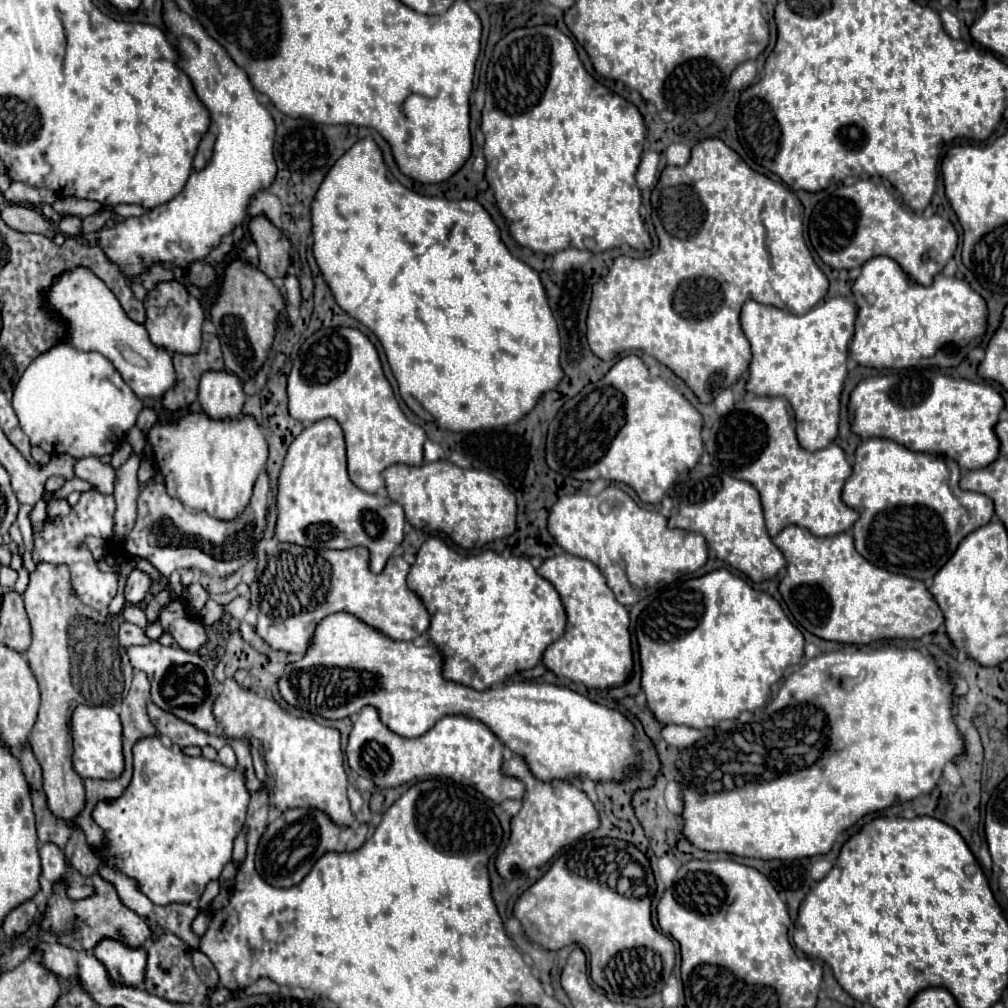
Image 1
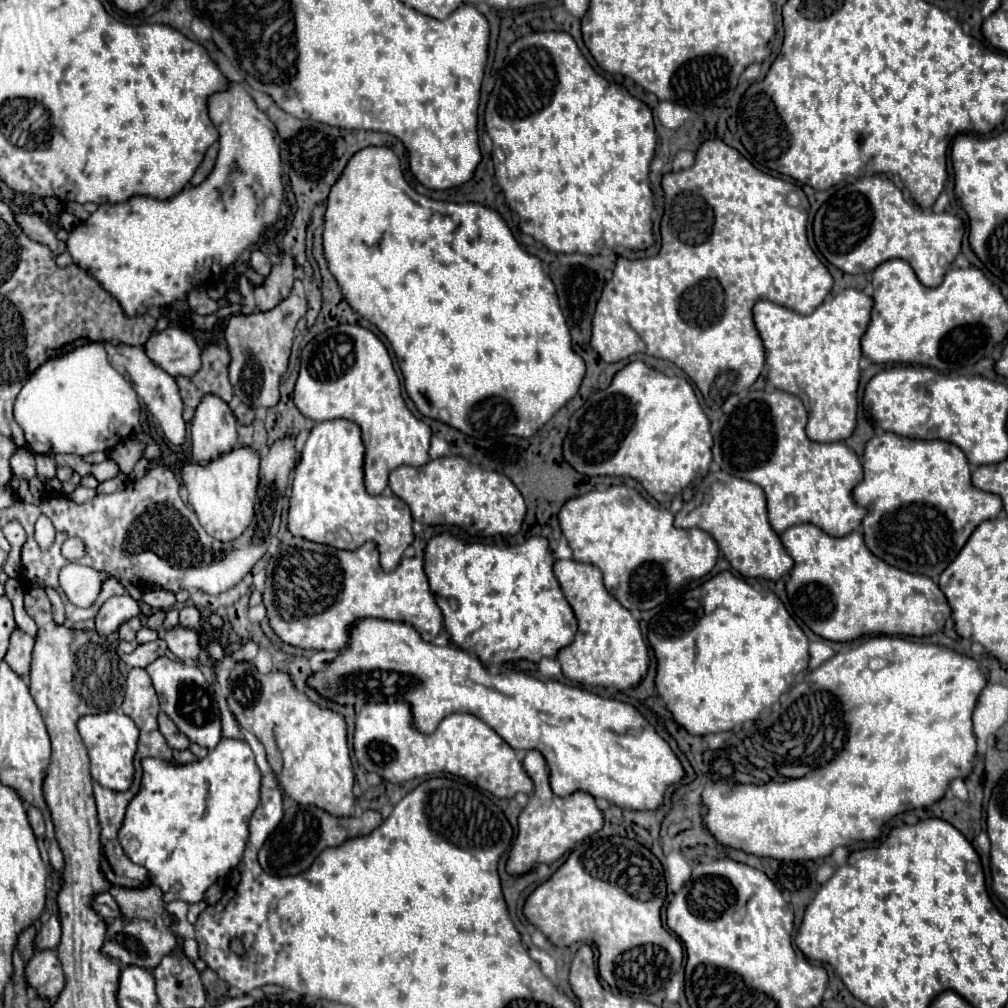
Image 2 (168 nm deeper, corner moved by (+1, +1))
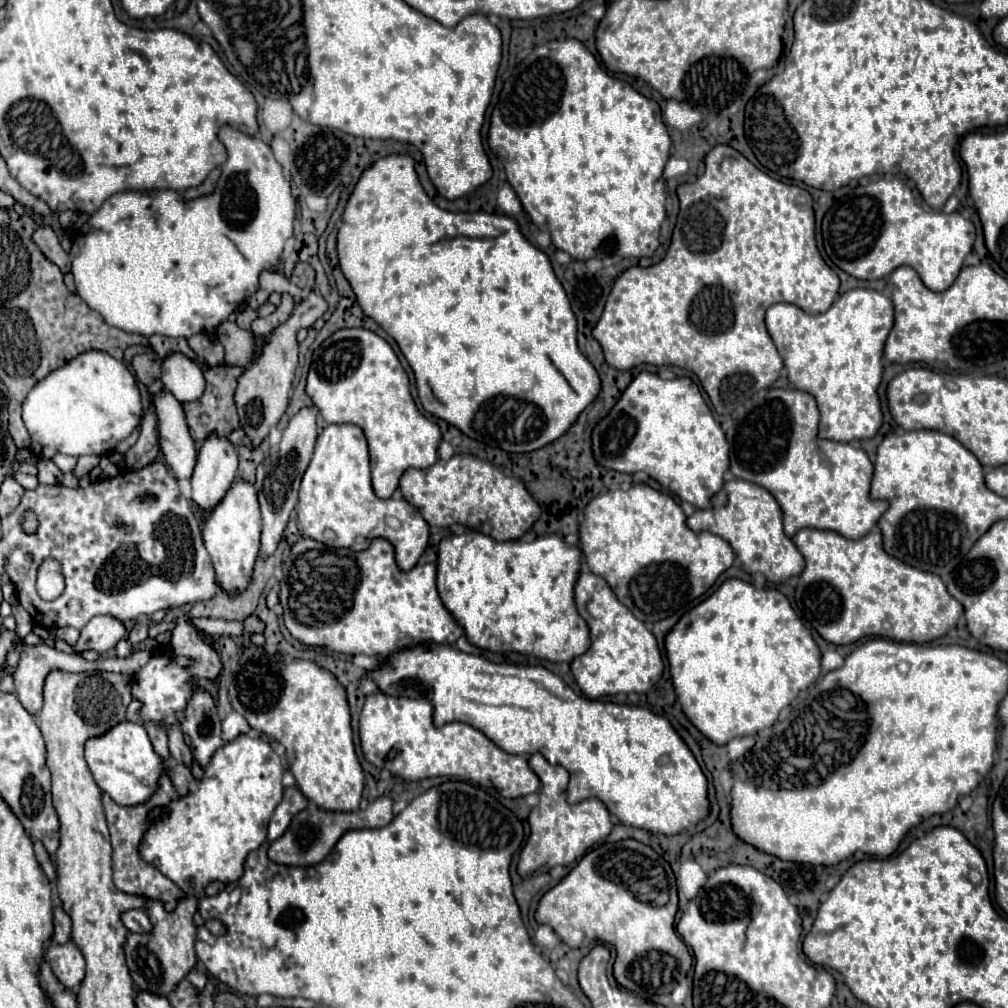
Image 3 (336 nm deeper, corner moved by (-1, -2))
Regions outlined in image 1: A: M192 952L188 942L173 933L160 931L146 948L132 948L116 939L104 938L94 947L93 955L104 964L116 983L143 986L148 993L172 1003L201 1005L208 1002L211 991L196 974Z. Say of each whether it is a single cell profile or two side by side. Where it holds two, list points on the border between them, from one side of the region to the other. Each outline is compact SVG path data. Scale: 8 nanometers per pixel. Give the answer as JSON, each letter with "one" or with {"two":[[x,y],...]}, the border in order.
{"A":{"two":[[146,948],[144,967],[143,985]]}}

